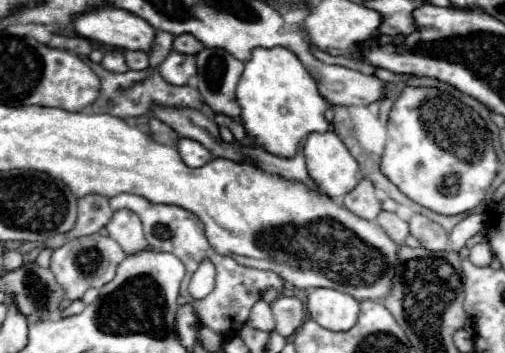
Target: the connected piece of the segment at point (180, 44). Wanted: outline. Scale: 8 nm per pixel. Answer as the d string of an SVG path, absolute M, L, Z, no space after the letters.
M182 34L174 38L174 50L180 54L198 54L204 46L192 36L192 34Z

